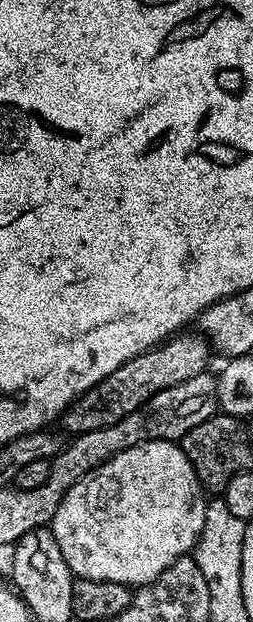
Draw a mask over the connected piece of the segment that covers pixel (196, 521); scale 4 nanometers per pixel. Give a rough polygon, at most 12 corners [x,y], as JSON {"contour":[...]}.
{"contour":[[181,446],[124,449],[48,526],[77,578],[137,589],[193,552]]}

